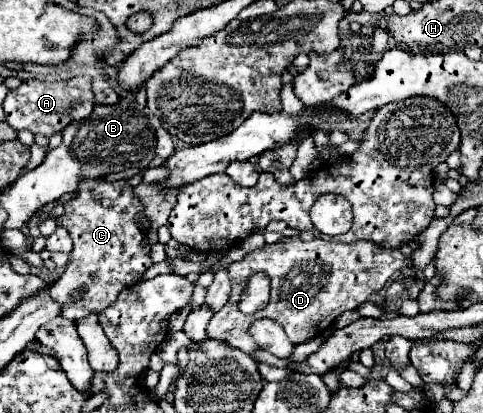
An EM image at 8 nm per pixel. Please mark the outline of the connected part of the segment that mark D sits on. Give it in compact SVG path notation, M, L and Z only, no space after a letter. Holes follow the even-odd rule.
M293 235L279 243L265 245L229 267L233 291L225 307L211 317L207 335L213 339L223 339L245 353L255 353L257 343L247 331L255 321L263 317L277 321L285 329L291 343L299 345L325 331L343 311L357 309L361 303L369 301L369 297L381 291L397 271L403 275L409 273L411 261L403 257L401 251L383 251L381 247L371 247L371 243L335 243L317 237L313 241L303 241L301 237ZM259 271L271 279L271 299L263 311L245 315L237 309L241 291L245 289L247 279Z

